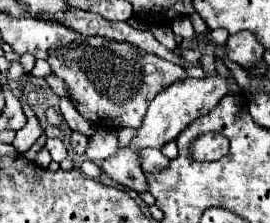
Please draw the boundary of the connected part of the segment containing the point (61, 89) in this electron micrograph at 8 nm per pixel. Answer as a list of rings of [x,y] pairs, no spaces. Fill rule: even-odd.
[[[47,75],[45,81],[47,81],[47,85],[51,87],[51,91],[53,91],[55,95],[59,95],[59,97],[67,95],[67,85],[65,85],[65,81],[61,81],[59,77],[55,77],[55,75]]]

